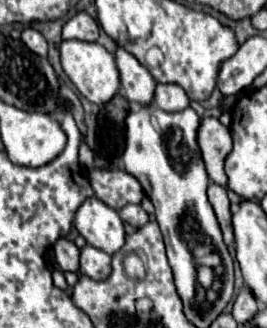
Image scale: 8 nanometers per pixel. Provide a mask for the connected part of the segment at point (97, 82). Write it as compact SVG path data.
M64 40L60 46L62 68L78 92L94 104L110 102L120 90L120 74L116 68L116 58L98 42L82 42L82 40Z

